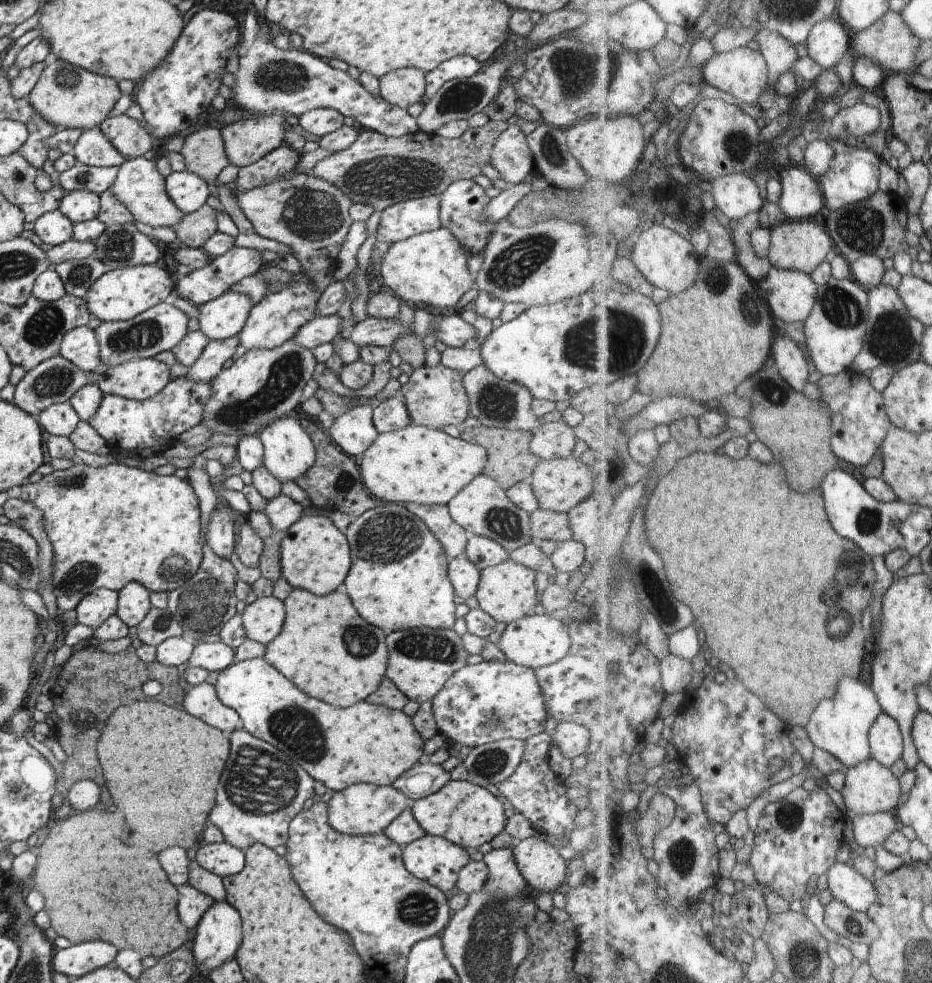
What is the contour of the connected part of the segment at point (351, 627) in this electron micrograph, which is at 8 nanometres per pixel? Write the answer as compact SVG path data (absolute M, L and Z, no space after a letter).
M342 588L324 596L316 596L304 589L293 589L283 603L285 621L282 630L267 644L264 658L309 697L338 708L366 701L387 674L389 652L384 631L367 623L358 614L351 598Z

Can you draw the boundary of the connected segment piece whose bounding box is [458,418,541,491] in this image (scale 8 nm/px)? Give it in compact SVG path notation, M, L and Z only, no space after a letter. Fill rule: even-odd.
M468 418L458 426L461 438L466 441L482 444L487 450L487 463L482 474L494 479L505 491L513 484L532 477L534 466L541 460L531 452L529 444L532 433L516 429L497 430L481 424L479 418Z

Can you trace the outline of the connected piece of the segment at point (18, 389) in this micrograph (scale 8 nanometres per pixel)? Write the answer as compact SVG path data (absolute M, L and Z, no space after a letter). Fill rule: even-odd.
M59 354L45 360L27 371L24 378L15 386L14 402L24 412L32 416L38 416L43 410L46 410L51 404L65 403L70 397L83 386L96 381L96 375L93 372L84 372L72 362L62 358Z

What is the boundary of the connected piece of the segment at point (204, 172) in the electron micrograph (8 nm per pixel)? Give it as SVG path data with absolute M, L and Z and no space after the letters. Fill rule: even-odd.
M207 126L192 132L185 137L179 153L183 156L185 170L203 178L210 193L219 198L218 186L214 181L217 180L218 174L231 164L225 153L221 130Z

